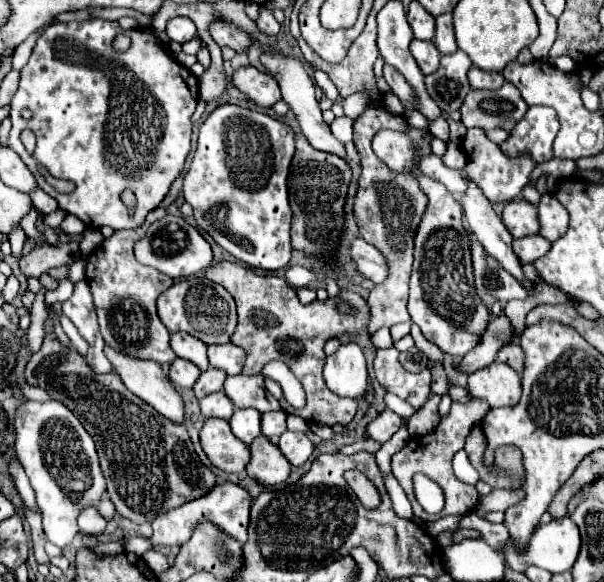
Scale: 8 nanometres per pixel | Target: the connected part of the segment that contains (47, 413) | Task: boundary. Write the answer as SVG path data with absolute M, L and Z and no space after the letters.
M24 402L16 410L16 452L18 460L30 478L36 492L36 502L44 518L46 538L58 548L68 546L80 532L76 518L88 508L96 506L106 492L106 480L98 462L98 452L92 436L80 420L60 402Z

